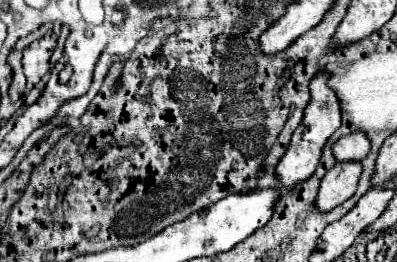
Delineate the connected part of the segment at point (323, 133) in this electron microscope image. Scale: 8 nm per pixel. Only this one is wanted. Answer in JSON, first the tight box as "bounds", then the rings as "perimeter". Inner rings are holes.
{"bounds":[276,74,340,190],"perimeter":[[[316,74],[312,78],[312,82],[310,82],[310,96],[312,98],[310,98],[310,104],[304,110],[304,120],[294,130],[290,146],[288,146],[288,150],[284,152],[284,156],[280,158],[280,162],[276,166],[276,178],[280,180],[280,184],[286,190],[294,190],[296,184],[308,180],[314,174],[314,170],[320,162],[322,146],[334,134],[334,130],[340,126],[340,104],[338,104],[336,94],[326,86],[326,78],[328,78],[326,74]]]}

